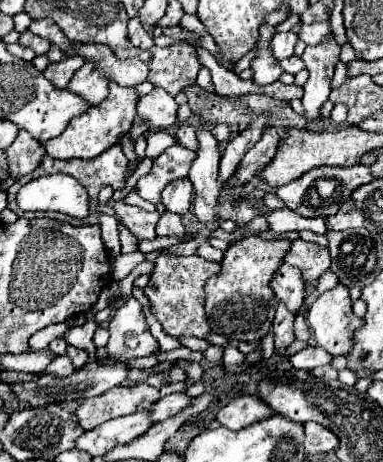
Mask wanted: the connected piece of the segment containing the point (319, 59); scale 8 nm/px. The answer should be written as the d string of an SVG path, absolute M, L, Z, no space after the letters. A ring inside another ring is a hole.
M331 33L329 41L323 41L321 45L309 45L301 57L309 71L309 81L303 87L305 95L301 99L307 119L319 117L321 105L329 99L331 79L335 65L339 61L339 53L341 53L341 45L335 41Z

